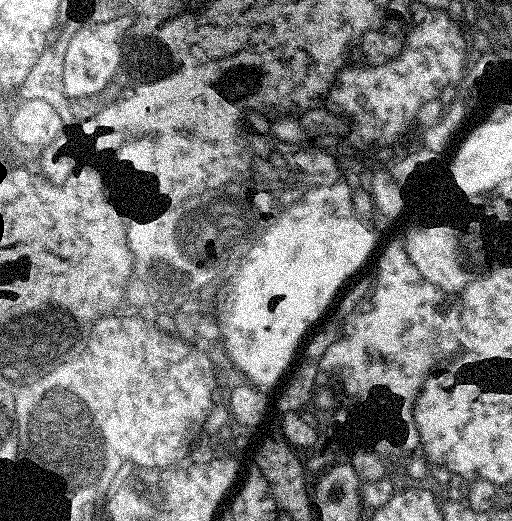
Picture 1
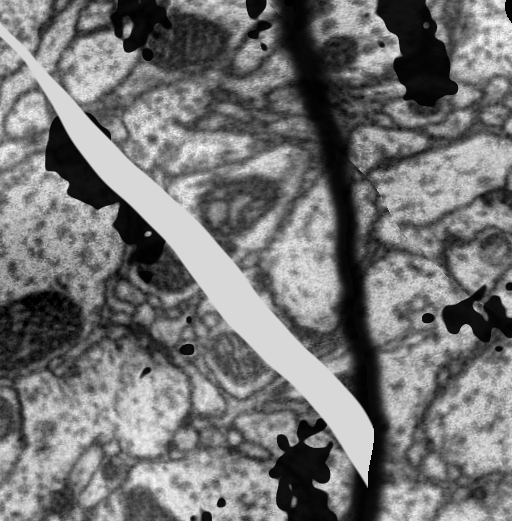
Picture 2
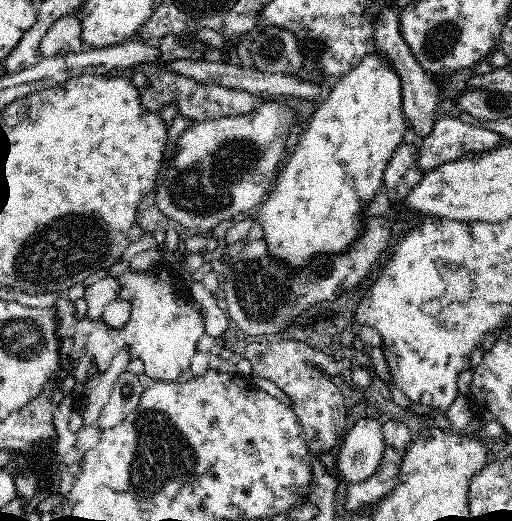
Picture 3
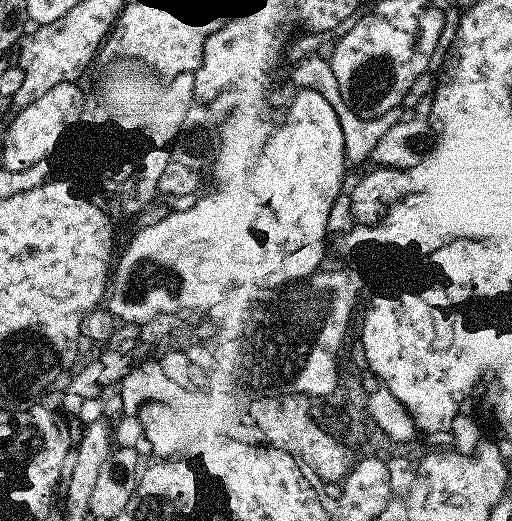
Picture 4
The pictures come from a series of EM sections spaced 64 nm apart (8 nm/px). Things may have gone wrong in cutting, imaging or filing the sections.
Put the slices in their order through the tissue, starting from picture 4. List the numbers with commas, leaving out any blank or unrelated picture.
4, 3, 2, 1

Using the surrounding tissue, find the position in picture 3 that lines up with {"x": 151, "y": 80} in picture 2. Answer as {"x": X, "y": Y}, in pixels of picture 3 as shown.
{"x": 168, "y": 25}

